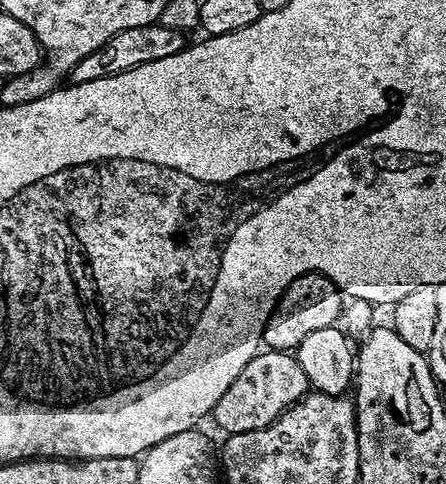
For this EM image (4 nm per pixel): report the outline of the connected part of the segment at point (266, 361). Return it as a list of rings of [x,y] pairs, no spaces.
[[[261,349],[251,357],[251,361],[247,361],[247,365],[243,365],[243,373],[231,381],[231,389],[219,397],[211,412],[211,419],[225,430],[226,436],[263,429],[310,391],[307,373],[299,369],[296,354]]]

